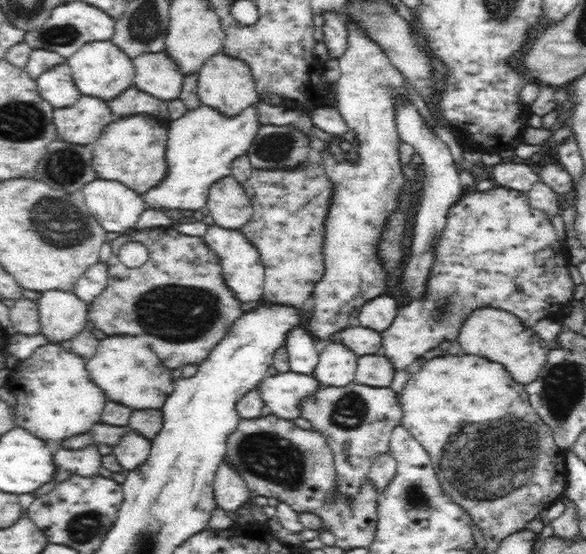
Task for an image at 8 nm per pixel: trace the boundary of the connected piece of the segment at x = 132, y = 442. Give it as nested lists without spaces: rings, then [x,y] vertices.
[[[129,427],[121,441],[113,447],[112,454],[117,458],[125,473],[142,466],[149,457],[150,449],[150,440]]]

